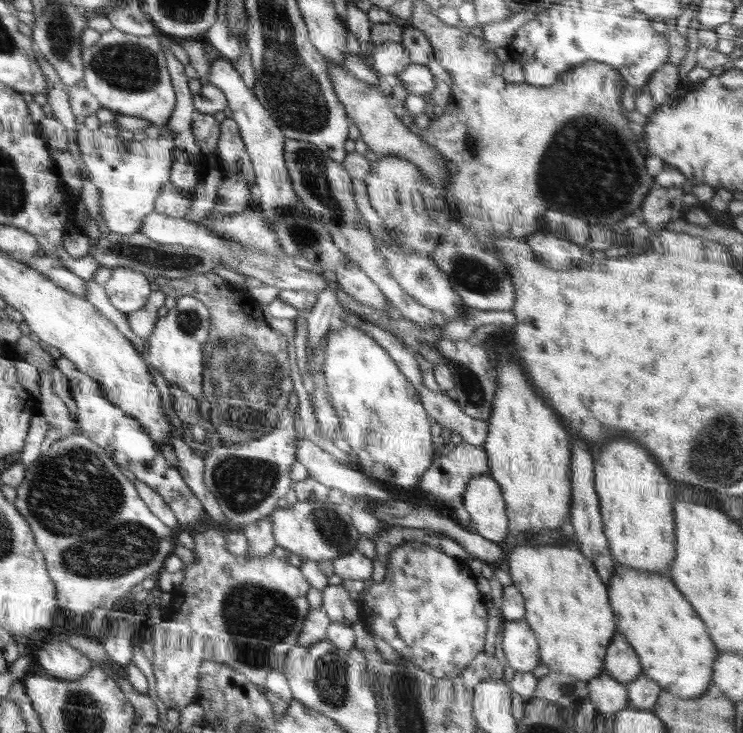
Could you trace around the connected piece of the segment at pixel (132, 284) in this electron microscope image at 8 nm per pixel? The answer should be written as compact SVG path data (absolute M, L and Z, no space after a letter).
M113 267L108 281L102 286L108 300L126 315L142 308L152 292L146 275L126 267Z

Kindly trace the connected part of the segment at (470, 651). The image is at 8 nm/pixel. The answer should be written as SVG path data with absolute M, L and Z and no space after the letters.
M408 541L392 549L382 582L366 587L361 596L358 624L367 626L378 638L390 644L401 657L436 678L460 675L471 660L483 651L486 638L488 598L479 593L476 575L466 561L458 560L422 541Z

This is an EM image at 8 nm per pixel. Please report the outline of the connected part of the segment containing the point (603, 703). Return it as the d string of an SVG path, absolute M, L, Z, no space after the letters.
M598 674L586 683L592 704L607 717L614 717L619 710L630 705L626 685L610 675Z

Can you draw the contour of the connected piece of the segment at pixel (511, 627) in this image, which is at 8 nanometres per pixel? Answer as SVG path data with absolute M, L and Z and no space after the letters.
M523 619L504 621L502 648L508 665L516 672L531 672L540 664L535 632Z

